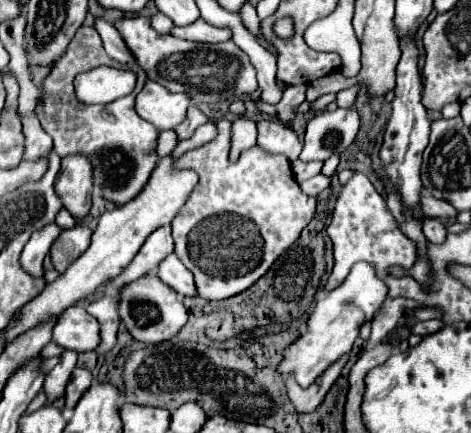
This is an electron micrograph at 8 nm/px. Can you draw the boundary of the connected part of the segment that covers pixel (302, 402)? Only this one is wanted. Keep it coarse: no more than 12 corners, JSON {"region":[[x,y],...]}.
{"region":[[347,357],[335,363],[317,383],[297,387],[285,379],[287,395],[301,413],[313,413],[341,375]]}

